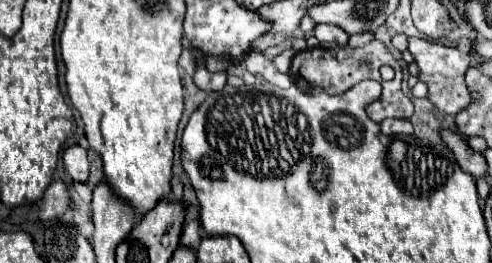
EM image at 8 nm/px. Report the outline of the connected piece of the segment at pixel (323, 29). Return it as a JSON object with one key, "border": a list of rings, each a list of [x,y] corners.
{"border":[[[317,24],[315,38],[321,44],[333,44],[333,46],[345,46],[349,40],[349,36],[339,26],[329,26],[329,24]]]}

